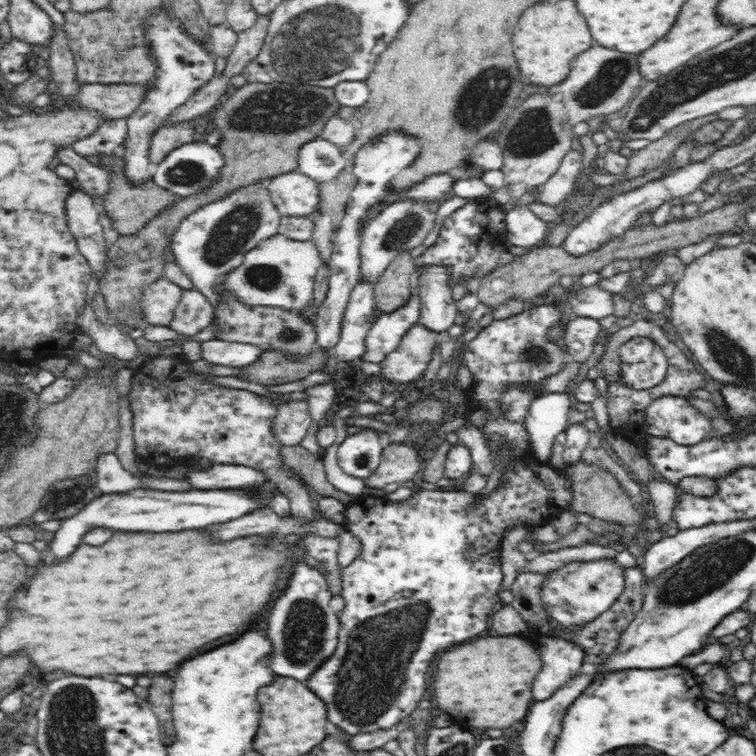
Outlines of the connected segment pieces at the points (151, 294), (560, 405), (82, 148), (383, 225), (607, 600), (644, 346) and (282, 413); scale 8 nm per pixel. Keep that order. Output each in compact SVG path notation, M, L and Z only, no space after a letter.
M160 278L144 289L140 308L144 320L152 326L169 326L183 289L168 279Z
M566 394L538 396L528 409L526 425L532 450L540 460L550 460L554 438L568 425L570 399Z
M107 119L92 136L75 140L71 146L82 157L97 154L118 154L118 148L126 136L127 119Z
M405 197L386 206L372 220L368 221L364 232L361 232L360 242L360 274L359 282L375 283L387 266L400 254L420 246L434 226L436 215L427 207L427 201L416 201Z
M597 558L593 561L570 561L551 572L542 588L545 612L559 624L558 632L572 632L578 625L588 624L613 606L624 590L624 567L615 559Z
M635 337L626 342L620 348L620 366L619 380L626 386L634 390L647 390L657 384L660 384L665 379L668 373L669 363L663 349L655 344L650 338Z
M305 401L277 404L278 411L271 431L282 445L296 446L304 438L311 423L310 412Z

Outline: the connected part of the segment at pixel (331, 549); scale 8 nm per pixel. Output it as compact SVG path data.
M310 533L303 536L303 542L306 545L307 552L318 562L319 571L325 576L332 596L336 596L339 592L338 572L341 570L337 560L338 535L334 538L326 538Z

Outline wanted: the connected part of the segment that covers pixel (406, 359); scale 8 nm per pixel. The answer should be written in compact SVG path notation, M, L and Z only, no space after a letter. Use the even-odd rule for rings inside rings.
M418 322L406 336L396 351L386 356L380 363L380 372L388 382L412 382L420 379L428 369L435 349L451 339L449 332L433 332Z

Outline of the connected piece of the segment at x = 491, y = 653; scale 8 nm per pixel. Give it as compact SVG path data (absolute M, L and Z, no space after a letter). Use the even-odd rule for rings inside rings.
M516 636L480 638L470 644L454 646L444 652L436 662L434 694L438 706L458 718L460 722L474 726L476 730L508 728L518 720L524 720L532 702L532 676L542 668L540 656L532 644Z

